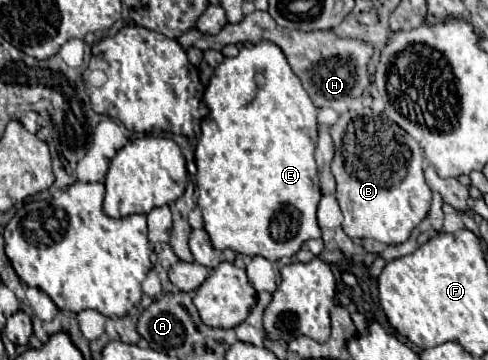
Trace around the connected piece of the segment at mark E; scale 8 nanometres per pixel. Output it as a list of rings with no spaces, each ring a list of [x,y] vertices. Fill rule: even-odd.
[[[263,41],[261,45],[251,45],[251,47],[241,47],[239,53],[235,57],[225,57],[219,67],[215,69],[211,81],[203,94],[203,101],[209,109],[209,115],[201,121],[201,139],[197,143],[195,149],[195,161],[197,161],[197,187],[199,187],[199,199],[197,205],[203,213],[203,221],[205,221],[205,231],[209,233],[213,247],[215,249],[233,249],[235,253],[243,253],[243,255],[263,255],[269,261],[277,261],[281,257],[293,257],[301,245],[309,239],[319,239],[321,237],[321,229],[317,225],[317,205],[321,199],[321,187],[317,185],[317,165],[315,165],[315,145],[317,145],[317,107],[313,105],[313,101],[309,99],[307,91],[301,85],[301,79],[291,71],[289,63],[285,61],[285,55],[281,53],[281,49],[277,49],[277,45],[269,45],[269,41]]]

